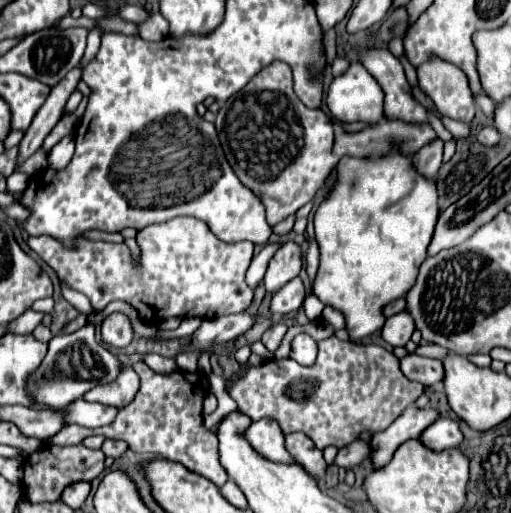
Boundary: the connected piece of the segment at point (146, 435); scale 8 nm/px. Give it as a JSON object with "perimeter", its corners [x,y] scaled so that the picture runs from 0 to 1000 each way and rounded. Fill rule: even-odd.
{"perimeter":[[[278,704],[262,708],[258,715],[270,727],[278,750],[266,778],[250,793],[231,801],[223,825],[192,836],[129,832],[117,844],[110,844],[98,860],[110,867],[157,867],[176,848],[243,856],[266,883],[305,883],[333,899],[348,899],[368,918],[411,934],[423,949],[434,949],[446,926],[427,899],[427,852],[423,844],[399,832],[395,817],[395,786],[411,762],[403,731],[395,723],[372,727],[356,719],[337,723],[329,731],[309,731]]]}

